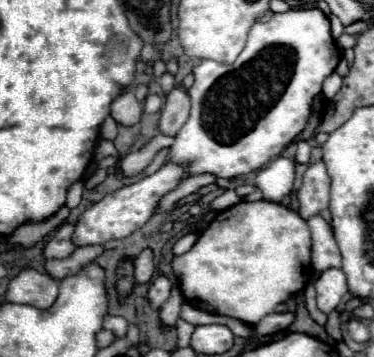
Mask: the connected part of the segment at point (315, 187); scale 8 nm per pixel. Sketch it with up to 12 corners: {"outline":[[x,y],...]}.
{"outline":[[323,162],[303,174],[299,214],[307,220],[329,214],[331,178]]}

